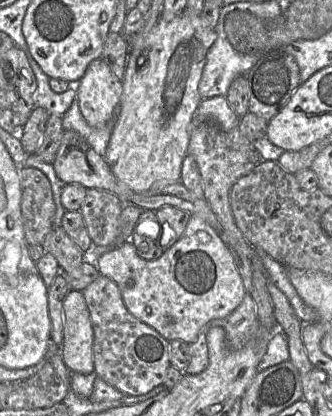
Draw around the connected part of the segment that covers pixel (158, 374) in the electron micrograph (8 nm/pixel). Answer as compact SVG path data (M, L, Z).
M99 275L83 293L93 328L94 372L126 396L144 395L163 383L170 366L169 341L126 309L116 283Z

